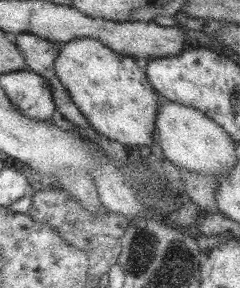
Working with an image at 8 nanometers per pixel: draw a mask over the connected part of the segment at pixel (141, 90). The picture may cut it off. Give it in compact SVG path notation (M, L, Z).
M81 37L60 44L54 67L72 101L90 123L92 132L118 141L131 152L158 141L156 115L162 103L157 99L157 91L149 82L142 61L112 51L97 39Z

